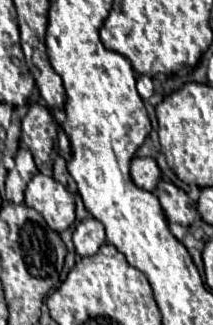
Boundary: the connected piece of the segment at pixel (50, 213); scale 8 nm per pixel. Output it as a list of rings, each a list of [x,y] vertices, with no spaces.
[[[37,173],[25,189],[25,205],[39,211],[47,225],[61,233],[75,221],[75,199],[53,177]]]

